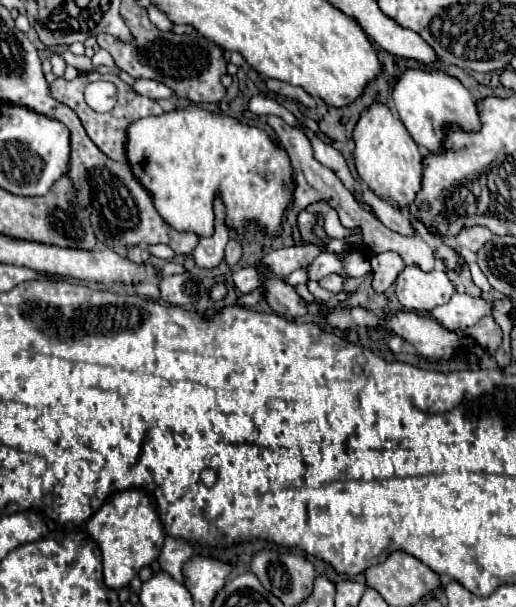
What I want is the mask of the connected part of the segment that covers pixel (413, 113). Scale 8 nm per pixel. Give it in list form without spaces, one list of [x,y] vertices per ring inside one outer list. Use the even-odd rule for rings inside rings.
[[[406,68],[392,90],[394,106],[398,116],[416,144],[424,146],[428,152],[440,152],[444,140],[444,124],[456,124],[462,130],[474,132],[480,130],[478,108],[470,92],[462,82],[442,70],[424,70],[424,68]]]

